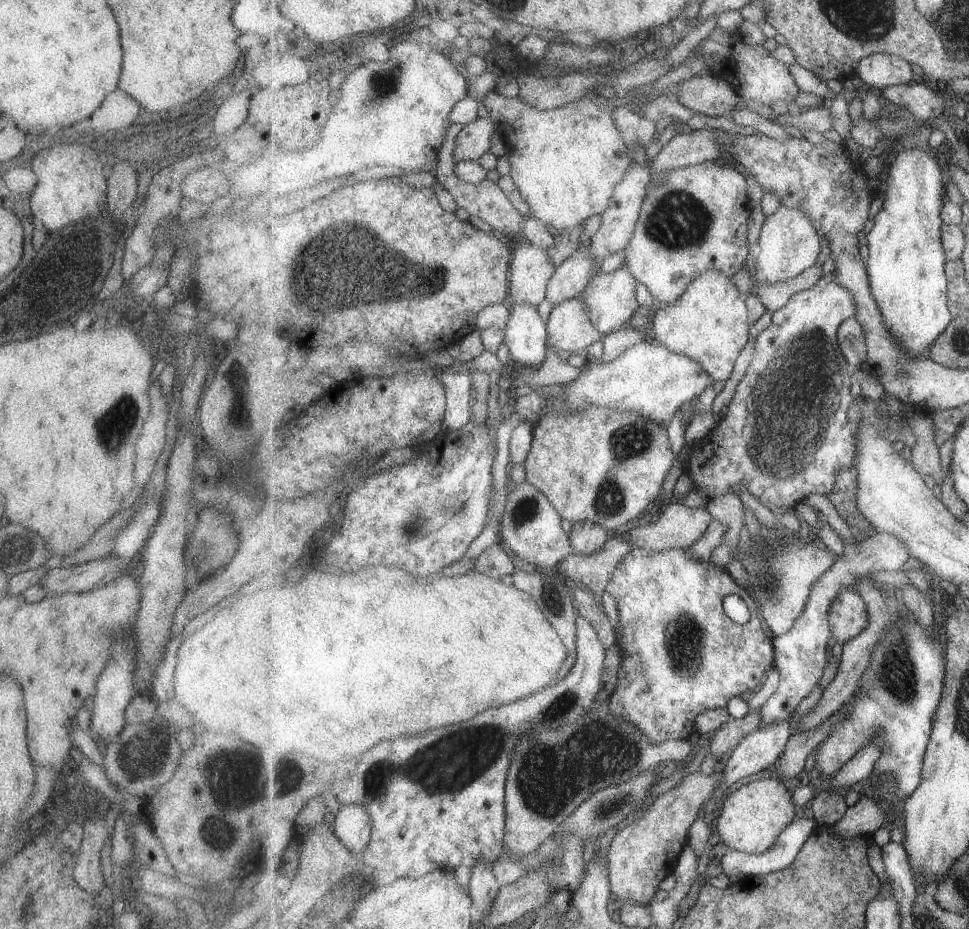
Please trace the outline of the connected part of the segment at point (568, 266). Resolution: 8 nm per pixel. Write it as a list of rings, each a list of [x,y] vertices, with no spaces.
[[[587,247],[575,252],[558,266],[548,284],[546,299],[555,307],[581,295],[593,278],[595,257]]]

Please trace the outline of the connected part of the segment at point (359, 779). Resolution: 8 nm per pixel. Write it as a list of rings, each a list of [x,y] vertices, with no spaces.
[[[579,615],[576,621],[578,626],[576,660],[562,681],[538,692],[537,695],[533,695],[530,699],[520,700],[505,707],[499,707],[497,710],[495,710],[495,708],[487,709],[486,711],[480,712],[472,719],[457,724],[445,725],[439,728],[434,728],[433,730],[417,733],[416,735],[403,735],[392,741],[389,739],[382,740],[379,744],[376,744],[371,748],[370,751],[364,752],[353,762],[352,766],[355,770],[350,777],[334,782],[332,791],[335,794],[335,797],[341,802],[342,807],[358,804],[363,808],[366,808],[367,812],[370,814],[372,822],[372,839],[365,852],[363,852],[363,856],[360,856],[360,859],[368,870],[373,870],[378,875],[381,884],[393,882],[401,877],[415,880],[424,877],[426,874],[432,873],[437,868],[443,870],[455,870],[458,866],[465,865],[473,869],[480,863],[480,861],[485,865],[493,867],[496,861],[502,858],[504,839],[507,834],[506,782],[515,747],[517,747],[517,744],[524,739],[524,735],[533,733],[536,727],[541,726],[543,729],[550,731],[551,729],[559,729],[560,727],[566,727],[567,725],[574,723],[579,717],[586,715],[587,711],[592,709],[592,705],[596,701],[596,698],[599,697],[600,693],[603,691],[603,670],[605,670],[605,660],[607,660],[607,647],[603,645],[601,640],[599,640],[599,636],[597,636],[593,624],[591,624],[587,618],[583,618]]]

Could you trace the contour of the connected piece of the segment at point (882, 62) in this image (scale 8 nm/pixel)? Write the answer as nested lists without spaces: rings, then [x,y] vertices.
[[[887,53],[868,55],[860,62],[857,74],[869,88],[879,88],[882,92],[890,86],[913,83],[911,63]]]

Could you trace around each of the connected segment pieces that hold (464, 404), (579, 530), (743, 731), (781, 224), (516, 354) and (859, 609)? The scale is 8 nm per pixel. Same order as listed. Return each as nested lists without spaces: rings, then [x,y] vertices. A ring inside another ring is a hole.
[[[435,366],[436,377],[446,388],[447,416],[442,420],[441,431],[448,433],[459,430],[471,422],[470,407],[474,401],[475,390],[471,386],[471,376],[453,373]]]
[[[584,520],[572,524],[569,535],[575,553],[590,555],[599,552],[613,534],[602,524]]]
[[[761,708],[757,714],[747,712],[741,719],[733,719],[729,721],[721,730],[716,731],[716,735],[709,744],[709,753],[717,760],[721,758],[725,752],[732,752],[745,739],[749,739],[752,732],[762,724]]]
[[[781,205],[781,208],[774,215],[766,218],[765,224],[761,231],[758,249],[755,251],[757,256],[756,262],[756,282],[775,284],[776,282],[786,281],[801,274],[807,268],[812,267],[819,254],[821,254],[822,236],[818,233],[813,221],[802,210],[792,209],[788,206]]]
[[[511,302],[504,348],[508,357],[526,368],[537,369],[549,355],[548,324],[531,303]]]
[[[843,590],[833,601],[830,627],[838,643],[845,644],[867,628],[870,621],[868,604],[859,590]]]

